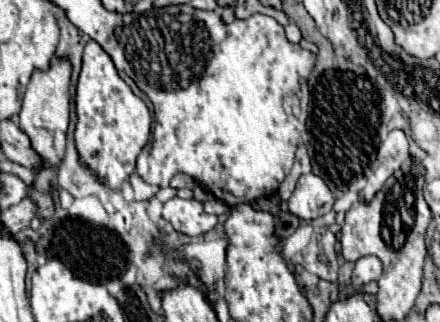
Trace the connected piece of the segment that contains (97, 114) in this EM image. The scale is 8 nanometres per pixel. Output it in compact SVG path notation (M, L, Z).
M88 41L82 55L82 71L76 85L76 131L74 143L80 163L90 169L108 189L120 191L136 171L136 159L150 141L152 115L146 103L136 97L118 77L112 59L96 41Z

